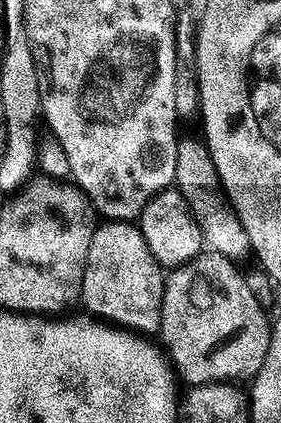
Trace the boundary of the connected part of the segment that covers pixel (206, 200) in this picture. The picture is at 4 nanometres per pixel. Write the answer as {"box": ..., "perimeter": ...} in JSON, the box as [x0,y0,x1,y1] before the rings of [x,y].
{"box":[173,140,251,263],"perimeter":[[[178,140],[173,180],[183,199],[187,199],[187,207],[191,207],[191,215],[199,227],[202,242],[212,252],[223,255],[228,261],[241,263],[245,256],[248,258],[251,250],[247,231],[243,231],[243,223],[233,210],[225,188],[221,185],[219,171],[215,171],[215,163],[211,159],[209,148],[205,146],[204,140]]]}

